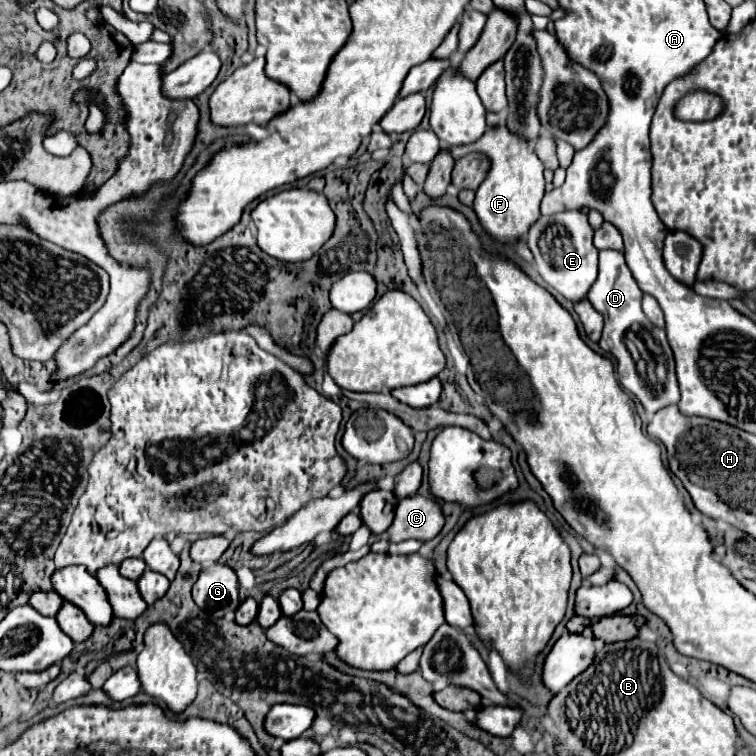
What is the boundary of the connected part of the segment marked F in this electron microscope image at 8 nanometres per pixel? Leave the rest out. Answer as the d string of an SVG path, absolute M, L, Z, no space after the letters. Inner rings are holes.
M502 125L488 129L476 143L472 143L472 147L450 147L448 151L454 149L458 151L458 155L452 153L454 159L472 151L484 151L492 159L492 171L488 173L488 179L482 183L482 187L476 191L474 199L474 213L482 229L496 243L502 245L526 241L526 233L540 217L540 201L544 195L544 165L540 163L540 159L536 159L532 147L518 135L506 131L506 127Z

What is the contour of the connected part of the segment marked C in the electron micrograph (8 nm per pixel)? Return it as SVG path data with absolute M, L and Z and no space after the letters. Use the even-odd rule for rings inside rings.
M412 495L396 505L394 523L388 527L388 541L400 543L406 539L430 541L444 525L444 515L436 499Z

